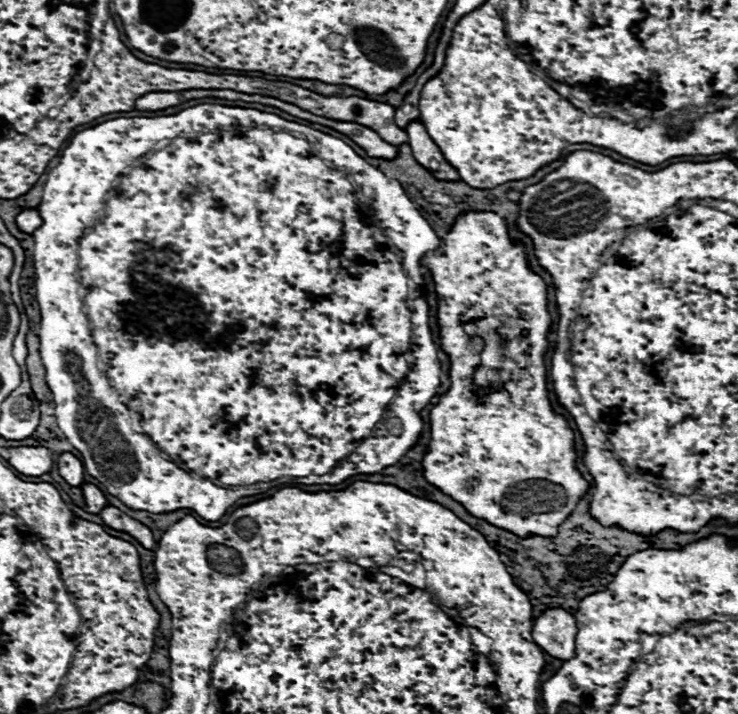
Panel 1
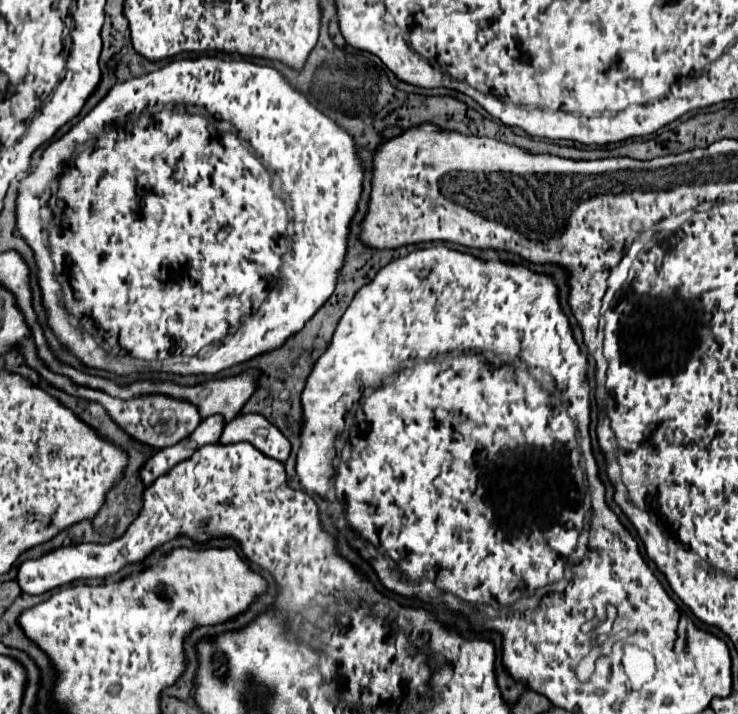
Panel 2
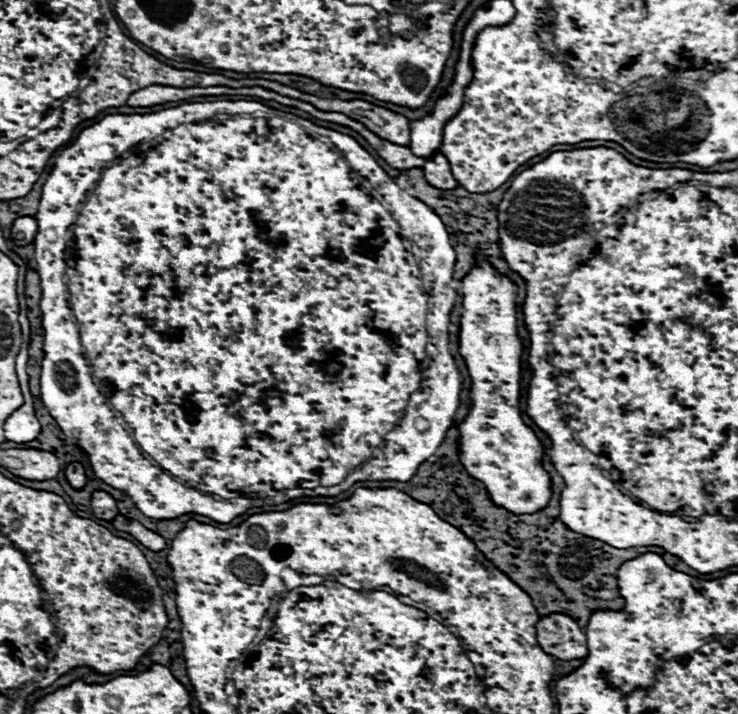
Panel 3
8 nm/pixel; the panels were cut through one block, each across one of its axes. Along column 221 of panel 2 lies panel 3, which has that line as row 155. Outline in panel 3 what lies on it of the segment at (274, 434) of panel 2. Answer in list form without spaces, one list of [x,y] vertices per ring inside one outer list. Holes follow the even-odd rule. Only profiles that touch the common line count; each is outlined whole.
[[[438,154],[432,160],[426,160],[426,166],[422,170],[424,170],[424,178],[426,178],[426,182],[430,182],[430,186],[434,186],[438,190],[458,188],[458,182],[454,180],[452,170],[448,166],[448,160],[442,154]]]

